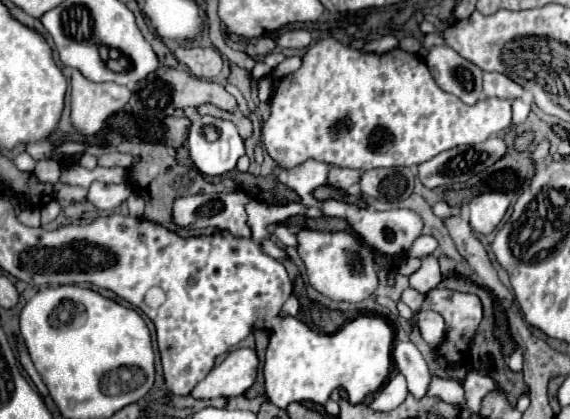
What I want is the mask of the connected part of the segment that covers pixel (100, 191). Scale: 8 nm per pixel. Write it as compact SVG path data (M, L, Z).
M93 182L89 186L89 202L101 210L113 210L115 206L123 204L131 194L133 190L129 190L129 184Z

